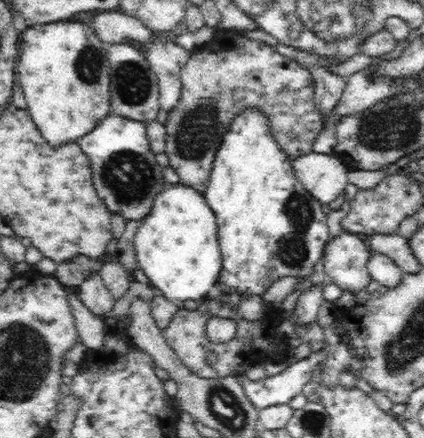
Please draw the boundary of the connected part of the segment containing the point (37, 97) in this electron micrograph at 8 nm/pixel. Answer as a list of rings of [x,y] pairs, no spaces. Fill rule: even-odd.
[[[61,20],[27,27],[21,33],[22,51],[16,66],[26,108],[43,137],[53,144],[78,140],[110,111],[110,63],[105,43],[90,25],[80,21]]]

